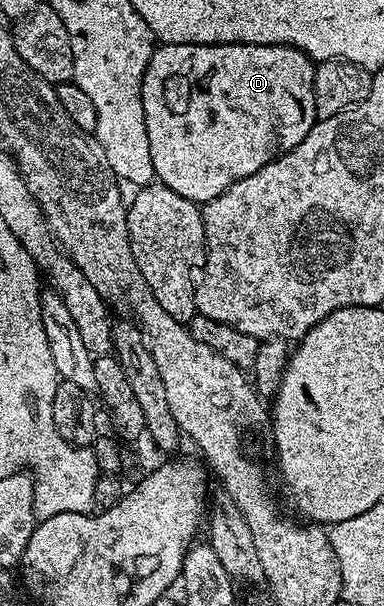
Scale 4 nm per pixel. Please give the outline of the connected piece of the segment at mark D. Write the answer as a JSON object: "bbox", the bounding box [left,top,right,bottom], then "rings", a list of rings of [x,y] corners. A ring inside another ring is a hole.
{"bbox":[142,43,318,204],"rings":[[[164,43],[155,46],[143,77],[142,99],[144,121],[147,125],[148,149],[152,155],[152,165],[157,182],[163,183],[172,193],[188,197],[188,201],[204,204],[220,197],[232,184],[256,173],[264,165],[283,155],[285,151],[296,149],[312,129],[318,119],[316,113],[316,93],[314,92],[315,60],[300,49],[284,45],[252,45],[251,43]]]}

